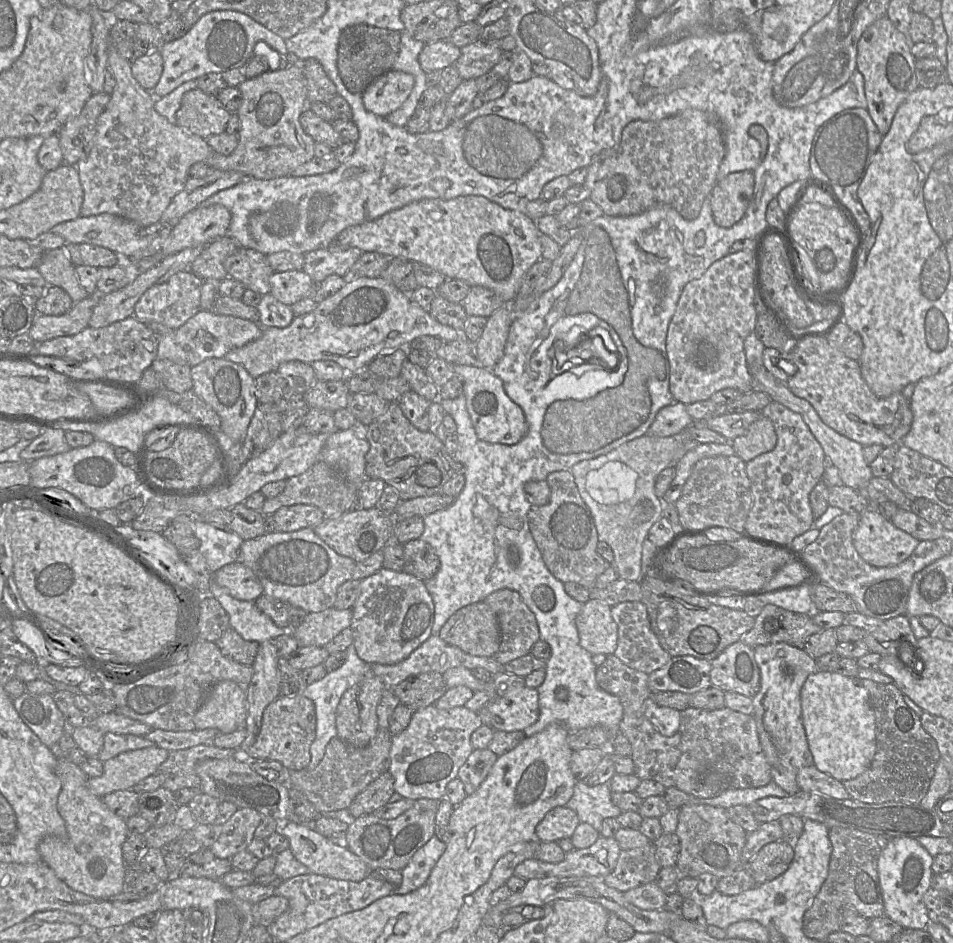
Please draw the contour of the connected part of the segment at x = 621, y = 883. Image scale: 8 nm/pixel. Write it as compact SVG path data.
M654 844L621 850L614 870L604 878L604 882L609 887L626 892L655 882L660 868Z

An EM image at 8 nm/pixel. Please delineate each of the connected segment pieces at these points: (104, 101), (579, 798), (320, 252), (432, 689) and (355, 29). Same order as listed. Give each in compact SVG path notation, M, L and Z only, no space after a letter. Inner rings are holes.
M93 93L80 114L66 121L58 130L63 164L76 165L88 157L95 141L97 120L106 109L110 95Z
M578 780L565 806L577 813L580 822L588 823L600 832L605 818L617 818L622 812L613 804L611 795L609 783L590 786L585 780Z
M354 247L341 250L319 248L304 254L302 270L315 284L321 283L327 276L336 274L348 279L348 271L360 258L362 251Z
M426 672L408 677L393 691L401 704L415 711L435 705L447 689L443 674Z
M365 23L347 26L338 41L338 72L344 86L353 94L362 94L378 77L393 68L400 48L401 32Z

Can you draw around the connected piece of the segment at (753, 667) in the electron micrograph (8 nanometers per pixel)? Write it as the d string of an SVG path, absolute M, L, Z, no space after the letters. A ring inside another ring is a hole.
M741 641L728 646L715 658L710 671L713 687L753 698L760 689L760 671L754 648Z

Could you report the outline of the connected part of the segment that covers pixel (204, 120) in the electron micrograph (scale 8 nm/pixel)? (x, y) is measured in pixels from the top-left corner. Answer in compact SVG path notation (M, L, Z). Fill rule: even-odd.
M195 88L184 94L176 112L176 125L208 139L225 132L230 117L231 112L220 103L217 96Z

